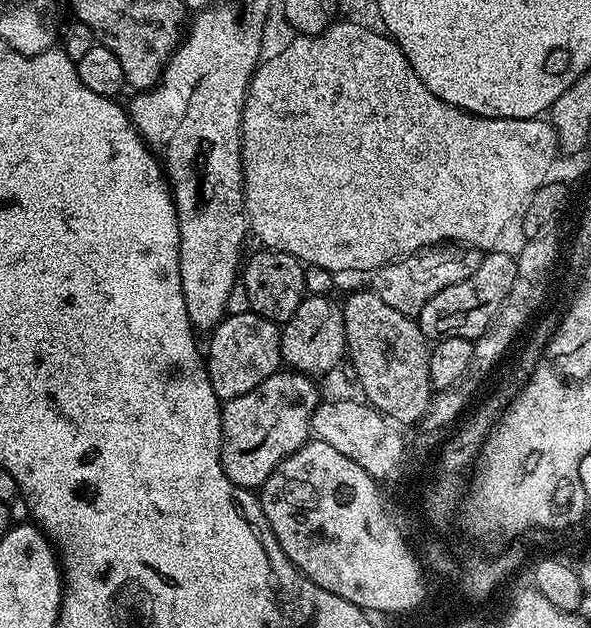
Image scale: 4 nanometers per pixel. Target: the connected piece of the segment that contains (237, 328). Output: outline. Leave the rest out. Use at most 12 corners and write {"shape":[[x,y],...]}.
{"shape":[[249,310],[209,336],[205,368],[222,402],[281,367],[279,325]]}

